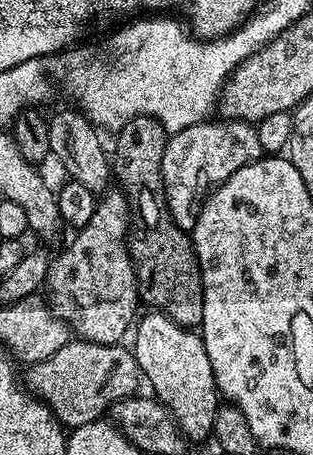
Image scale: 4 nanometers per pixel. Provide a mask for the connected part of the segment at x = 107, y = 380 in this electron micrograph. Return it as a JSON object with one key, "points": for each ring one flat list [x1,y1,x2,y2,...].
{"points":[[72,340,60,348,60,352,55,352,53,356,48,356,48,360,40,360,25,371,24,385,27,390,36,398,40,398,42,403,50,409,63,427,75,430,84,424,92,424,99,421,120,400,137,395,138,382,140,386,140,371,134,359,133,349,125,345,109,346,108,344,92,344,81,340]]}

